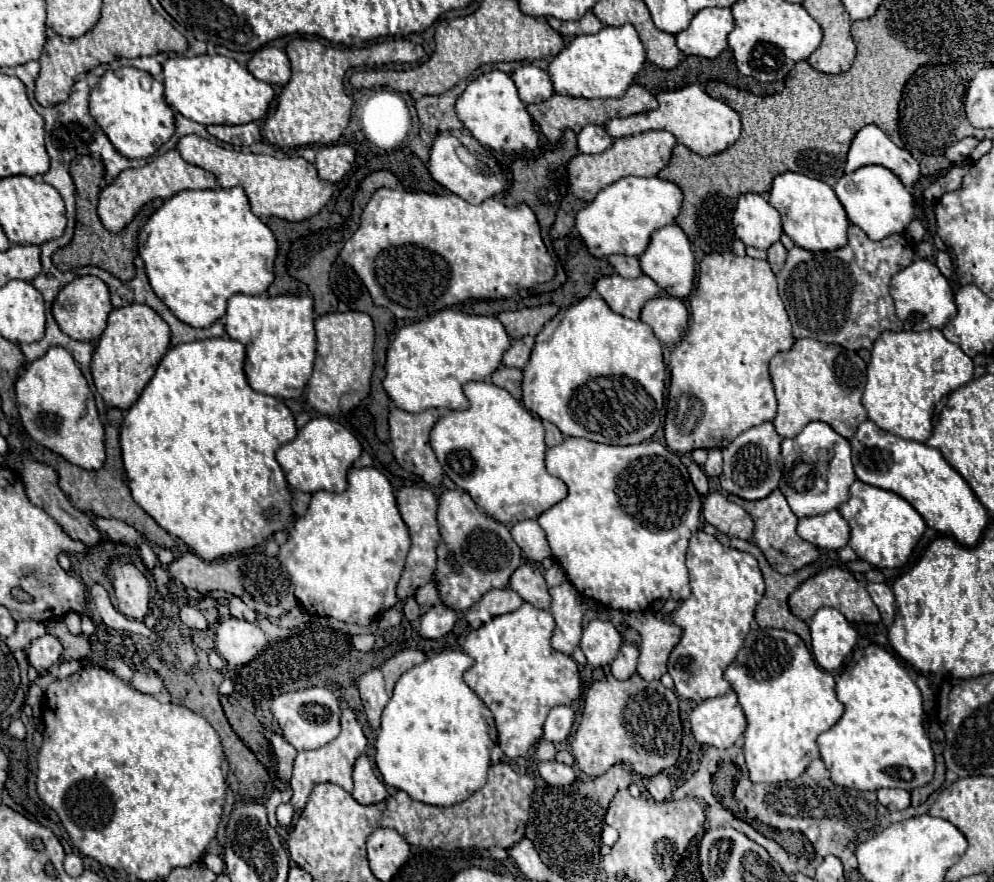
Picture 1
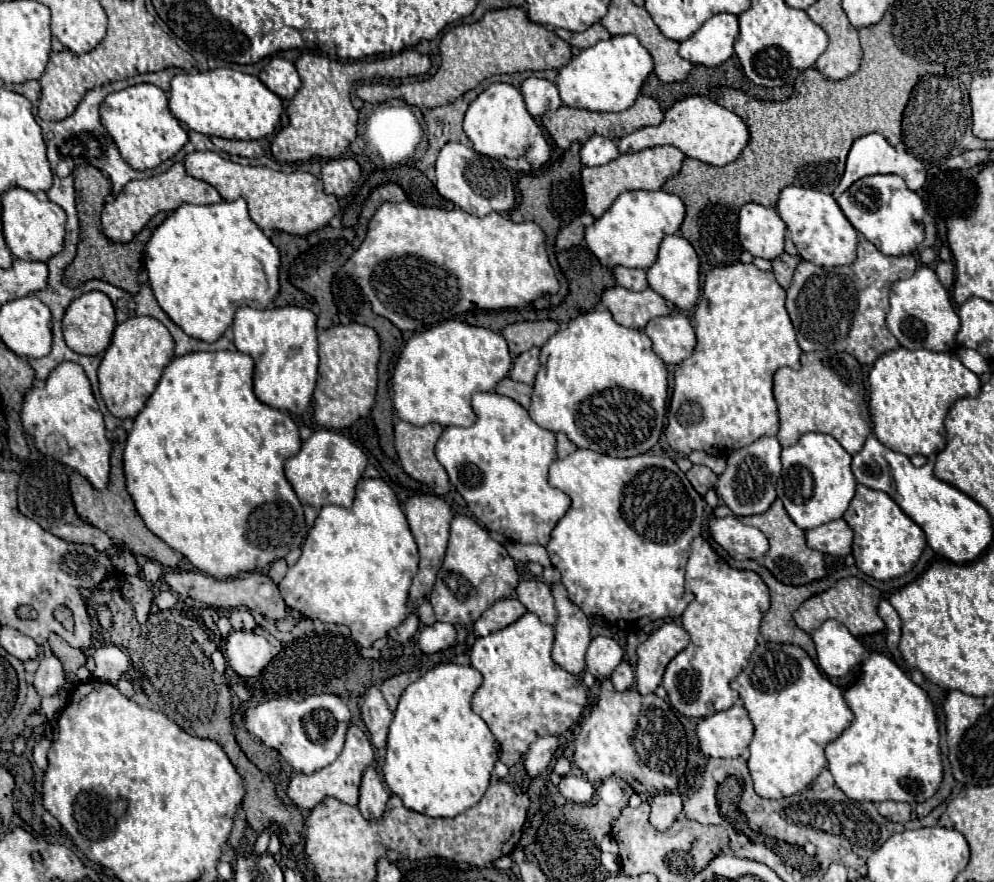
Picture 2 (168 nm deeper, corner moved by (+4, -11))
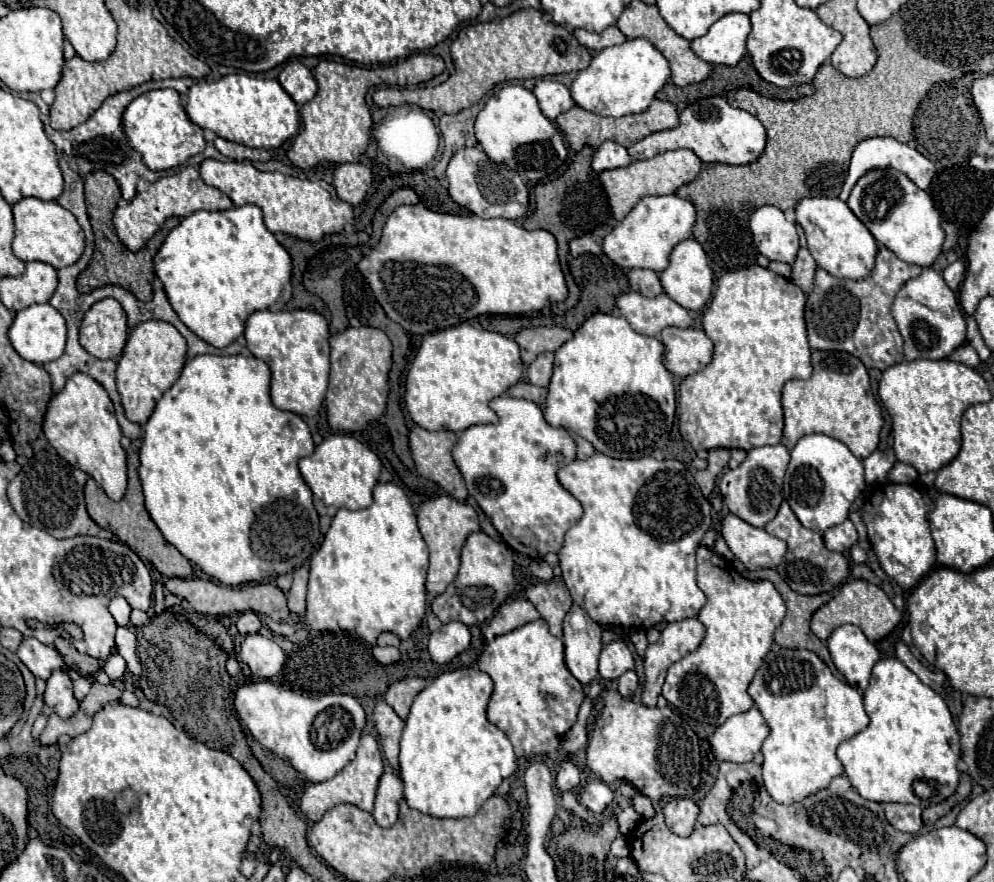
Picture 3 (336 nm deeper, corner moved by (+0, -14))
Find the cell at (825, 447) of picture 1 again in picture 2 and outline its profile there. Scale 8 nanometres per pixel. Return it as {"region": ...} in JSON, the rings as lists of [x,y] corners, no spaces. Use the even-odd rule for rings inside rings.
{"region":[[[805,433],[795,445],[781,451],[783,471],[777,481],[777,497],[783,501],[787,515],[803,531],[841,519],[855,495],[855,477],[851,473],[851,455],[837,439],[825,433]]]}

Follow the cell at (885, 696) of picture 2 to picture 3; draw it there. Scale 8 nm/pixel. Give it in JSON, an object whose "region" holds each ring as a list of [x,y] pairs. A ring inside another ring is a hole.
{"region":[[[881,658],[873,668],[871,682],[863,694],[863,700],[871,724],[853,738],[841,742],[837,748],[837,758],[843,762],[845,774],[851,780],[853,788],[867,800],[917,804],[921,808],[947,800],[957,790],[961,778],[961,772],[957,768],[957,762],[961,760],[961,742],[959,730],[941,694],[925,686],[897,658]]]}

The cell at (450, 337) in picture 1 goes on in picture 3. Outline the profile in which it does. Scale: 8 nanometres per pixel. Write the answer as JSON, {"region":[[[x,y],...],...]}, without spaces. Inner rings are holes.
{"region":[[[469,322],[459,326],[445,328],[441,332],[427,334],[421,342],[421,348],[415,354],[415,360],[407,372],[405,380],[405,406],[409,410],[411,420],[425,430],[451,430],[463,432],[475,424],[495,424],[499,422],[497,414],[489,408],[489,402],[503,392],[507,392],[513,384],[517,384],[523,376],[523,362],[519,356],[519,346],[515,340],[489,332],[483,328],[473,328]]]}

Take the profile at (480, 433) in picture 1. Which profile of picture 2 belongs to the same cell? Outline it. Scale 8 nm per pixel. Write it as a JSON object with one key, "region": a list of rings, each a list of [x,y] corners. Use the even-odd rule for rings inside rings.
{"region":[[[475,393],[471,407],[477,421],[471,427],[447,427],[435,445],[437,461],[481,525],[511,541],[545,545],[551,529],[571,505],[571,499],[563,491],[547,483],[547,469],[555,461],[555,433],[539,427],[519,403],[497,393]]]}

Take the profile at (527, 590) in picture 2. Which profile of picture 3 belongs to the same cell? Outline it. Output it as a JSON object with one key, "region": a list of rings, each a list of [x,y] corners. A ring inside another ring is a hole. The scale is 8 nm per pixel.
{"region":[[[549,580],[535,584],[527,588],[527,598],[535,604],[543,620],[547,620],[549,630],[553,636],[561,638],[563,636],[563,618],[573,606],[571,594],[567,592],[567,586],[563,580]]]}

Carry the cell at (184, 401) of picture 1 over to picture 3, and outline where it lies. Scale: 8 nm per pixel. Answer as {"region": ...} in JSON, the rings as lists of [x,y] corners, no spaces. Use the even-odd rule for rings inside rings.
{"region":[[[203,354],[195,356],[193,360],[185,362],[185,368],[179,376],[179,380],[163,394],[163,398],[157,402],[149,422],[143,426],[143,446],[139,452],[141,468],[139,478],[143,484],[145,494],[145,508],[151,516],[151,520],[157,524],[161,534],[169,544],[173,544],[189,562],[197,564],[205,574],[217,578],[221,584],[227,586],[239,586],[247,582],[261,582],[271,576],[281,576],[291,572],[297,566],[303,566],[311,554],[319,548],[321,532],[319,532],[319,514],[313,506],[313,492],[305,484],[297,462],[299,458],[311,456],[315,450],[315,444],[311,444],[311,430],[305,424],[305,420],[295,412],[283,412],[273,406],[269,398],[269,382],[271,382],[271,370],[269,366],[255,358],[255,356],[244,356],[241,354],[231,356],[220,356],[214,354]]]}

